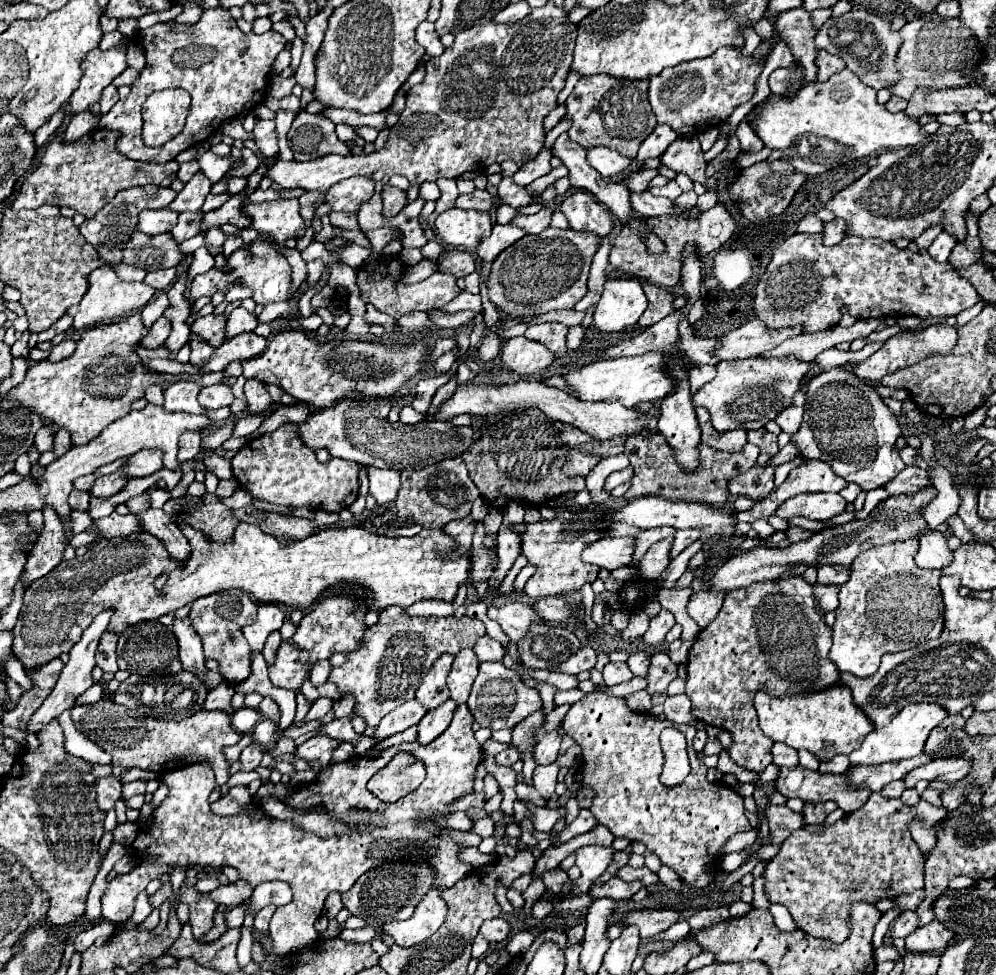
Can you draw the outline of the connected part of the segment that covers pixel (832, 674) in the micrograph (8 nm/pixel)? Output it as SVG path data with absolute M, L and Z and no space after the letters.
M801 576L789 580L757 582L739 590L731 590L717 618L699 632L689 652L685 694L693 702L693 716L711 726L727 730L733 736L733 744L727 748L731 760L745 770L761 774L773 762L773 758L769 738L759 730L757 724L757 712L753 706L755 692L763 690L781 698L791 694L821 692L839 686L841 672L829 660L831 642L831 628L825 624L823 612L813 596L813 588Z

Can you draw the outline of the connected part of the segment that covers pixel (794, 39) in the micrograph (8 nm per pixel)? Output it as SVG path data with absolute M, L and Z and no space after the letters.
M795 8L781 12L777 18L775 28L781 32L781 36L789 42L793 56L805 66L805 82L817 80L817 48L815 48L815 36L819 28L813 26L811 12L805 8Z

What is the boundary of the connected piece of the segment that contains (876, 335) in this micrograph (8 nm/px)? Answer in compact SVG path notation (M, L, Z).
M899 325L887 327L880 332L872 332L869 336L867 336L867 342L885 342L890 337L899 334L899 332L911 332L911 328L903 328L903 326Z

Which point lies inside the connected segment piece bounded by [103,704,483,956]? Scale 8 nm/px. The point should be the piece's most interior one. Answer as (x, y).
(185, 831)

